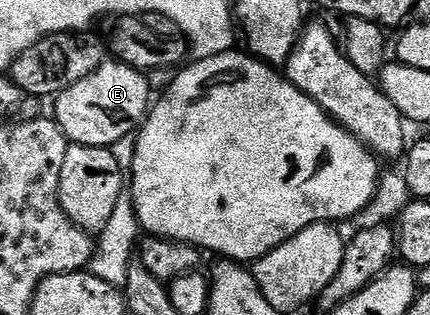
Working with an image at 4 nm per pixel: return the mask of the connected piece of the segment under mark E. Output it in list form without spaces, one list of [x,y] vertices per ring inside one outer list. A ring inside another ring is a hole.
[[[105,60],[103,63],[90,74],[87,78],[83,78],[77,83],[76,86],[71,87],[69,90],[64,90],[61,97],[58,99],[59,106],[65,113],[71,114],[71,118],[75,122],[87,122],[91,118],[91,122],[95,126],[69,126],[69,124],[63,126],[63,135],[66,136],[68,143],[76,146],[105,146],[108,148],[114,148],[117,144],[117,140],[122,138],[132,137],[140,129],[141,123],[146,119],[149,113],[149,107],[153,102],[153,94],[151,98],[151,86],[147,83],[148,75],[142,70],[134,70],[131,66],[125,65],[125,63],[118,60]]]

